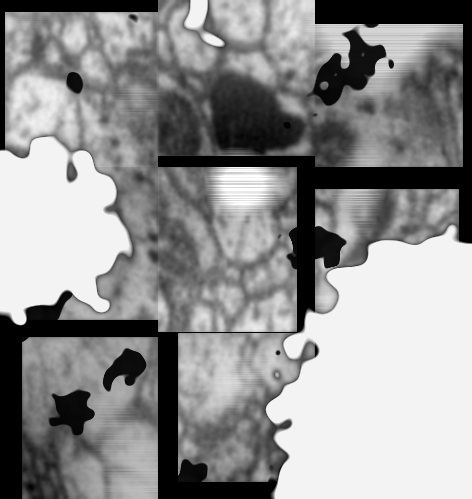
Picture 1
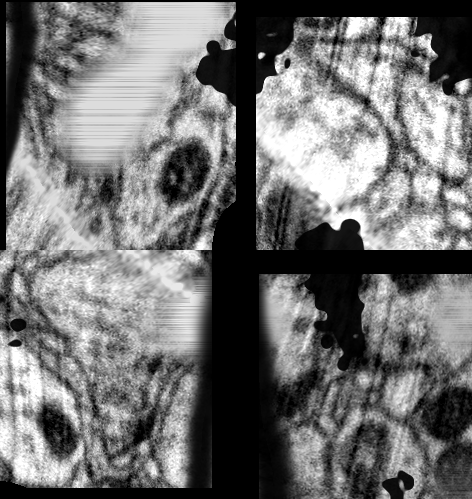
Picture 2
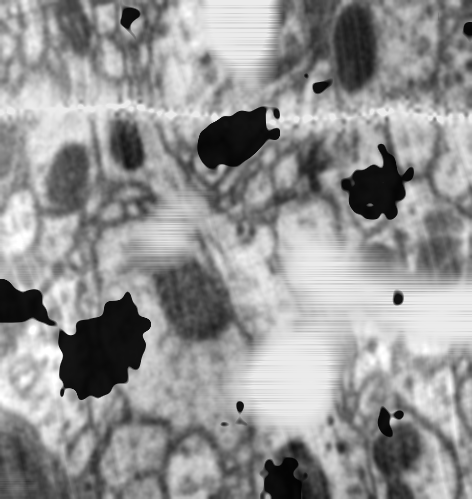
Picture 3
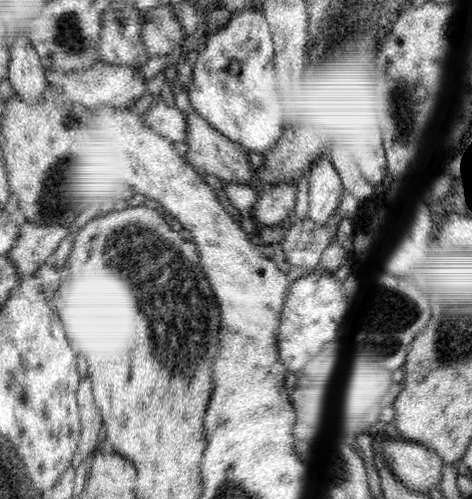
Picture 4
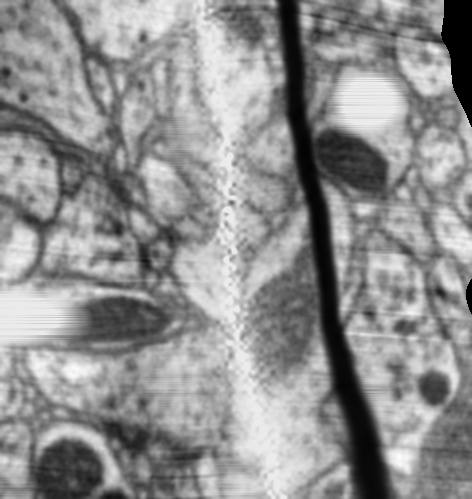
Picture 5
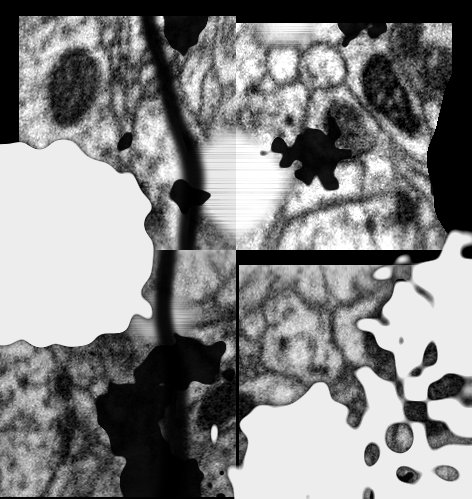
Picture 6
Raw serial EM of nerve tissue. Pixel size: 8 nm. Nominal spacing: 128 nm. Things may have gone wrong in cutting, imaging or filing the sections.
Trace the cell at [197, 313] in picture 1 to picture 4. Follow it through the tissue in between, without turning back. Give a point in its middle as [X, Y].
[326, 191]

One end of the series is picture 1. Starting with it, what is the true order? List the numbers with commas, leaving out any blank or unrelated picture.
1, 3, 4, 5, 6, 2

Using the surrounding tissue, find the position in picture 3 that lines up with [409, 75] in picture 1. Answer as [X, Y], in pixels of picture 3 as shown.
[111, 243]

